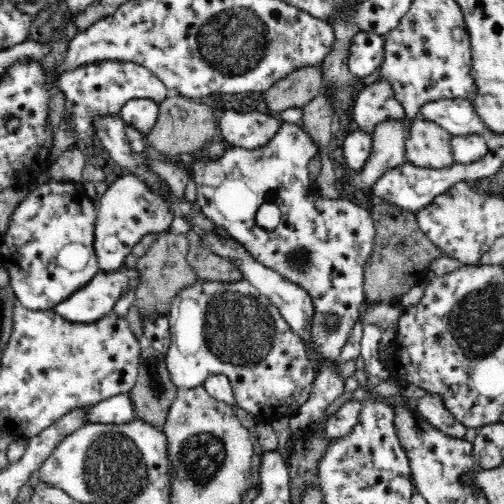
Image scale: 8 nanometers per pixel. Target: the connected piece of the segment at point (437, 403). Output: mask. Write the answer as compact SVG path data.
M427 392L424 397L417 399L414 405L430 425L448 436L464 439L468 427L456 420L456 417L446 409L442 395Z

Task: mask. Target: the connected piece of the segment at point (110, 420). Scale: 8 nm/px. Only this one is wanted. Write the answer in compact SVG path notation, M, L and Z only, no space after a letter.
M129 393L118 394L89 408L85 422L90 424L122 424L135 419Z

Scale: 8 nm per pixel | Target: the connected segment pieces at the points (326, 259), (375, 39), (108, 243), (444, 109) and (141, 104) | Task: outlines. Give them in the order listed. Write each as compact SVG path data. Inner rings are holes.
M282 123L276 136L262 148L229 146L216 161L210 160L205 152L198 154L190 173L197 186L195 203L201 211L214 224L230 233L234 241L242 244L257 262L308 292L316 307L316 314L311 319L309 340L317 358L323 358L328 365L332 365L332 362L339 360L340 352L354 330L354 324L360 319L359 308L365 299L364 268L373 252L376 229L370 213L352 201L318 197L314 184L310 184L308 177L308 162L316 154L318 145L312 141L310 133L304 131L299 123ZM262 204L276 204L280 209L281 220L272 231L256 224L256 211ZM326 314L336 316L338 324L329 328L325 320Z
M358 32L348 46L346 65L358 78L370 76L378 70L385 57L384 40L372 32Z
M122 174L111 181L104 194L96 202L95 252L100 272L120 270L126 258L130 258L132 249L147 234L160 235L167 232L175 216L172 203L168 199L166 187L154 193L140 177L134 174Z
M442 98L427 102L419 110L419 118L439 124L453 136L472 133L482 136L499 135L487 129L487 126L477 116L474 105L465 98Z
M136 98L128 100L121 106L119 117L126 127L130 126L146 135L159 116L159 104L148 98Z

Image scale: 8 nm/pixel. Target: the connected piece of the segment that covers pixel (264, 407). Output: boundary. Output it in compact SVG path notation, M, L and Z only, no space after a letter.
M199 279L196 284L183 288L173 300L170 306L170 312L168 314L169 327L170 327L170 344L167 354L165 355L165 361L167 364L167 370L171 377L172 383L176 388L189 389L198 386L203 386L204 382L211 375L223 375L228 378L232 390L236 406L243 408L246 412L254 414L257 419L261 419L264 422L272 422L276 418L289 418L293 417L300 406L307 401L307 398L312 390L315 376L315 368L313 368L312 362L309 362L308 352L306 352L306 346L304 341L300 339L300 336L296 335L290 325L281 316L279 309L261 292L257 291L256 287L252 287L252 284L248 283L245 279L240 281L203 281Z

